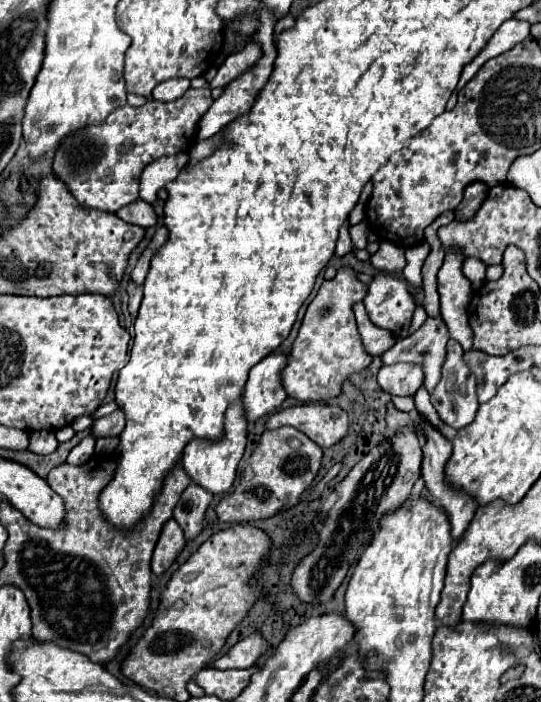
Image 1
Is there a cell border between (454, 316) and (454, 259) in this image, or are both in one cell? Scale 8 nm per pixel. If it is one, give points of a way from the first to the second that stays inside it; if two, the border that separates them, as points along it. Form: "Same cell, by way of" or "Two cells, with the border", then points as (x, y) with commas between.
Same cell, by way of (458, 313)

